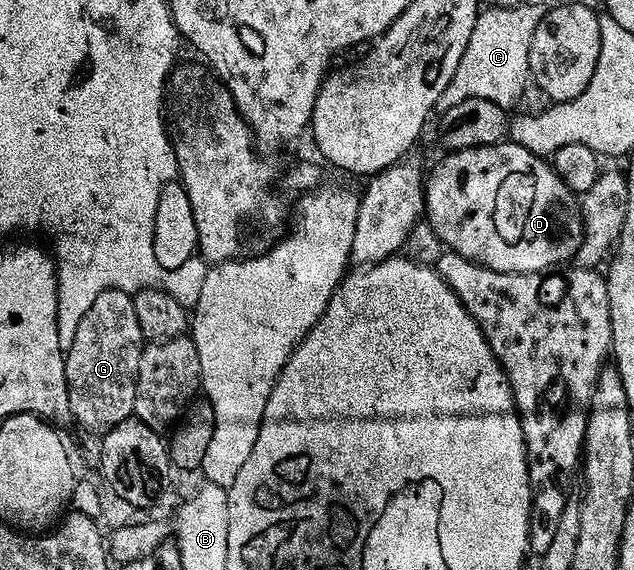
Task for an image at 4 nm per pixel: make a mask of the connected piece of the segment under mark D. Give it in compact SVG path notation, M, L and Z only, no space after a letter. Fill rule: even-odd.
M511 143L499 145L487 145L481 149L462 149L447 154L448 158L437 167L436 170L427 174L427 188L424 191L424 203L426 206L427 220L431 221L434 231L440 236L449 250L462 254L466 259L476 261L499 273L534 273L537 275L547 274L547 269L555 267L559 261L571 262L575 258L576 244L584 239L584 215L578 211L578 197L570 187L552 168L551 164L543 157L536 157L526 147L518 147Z

